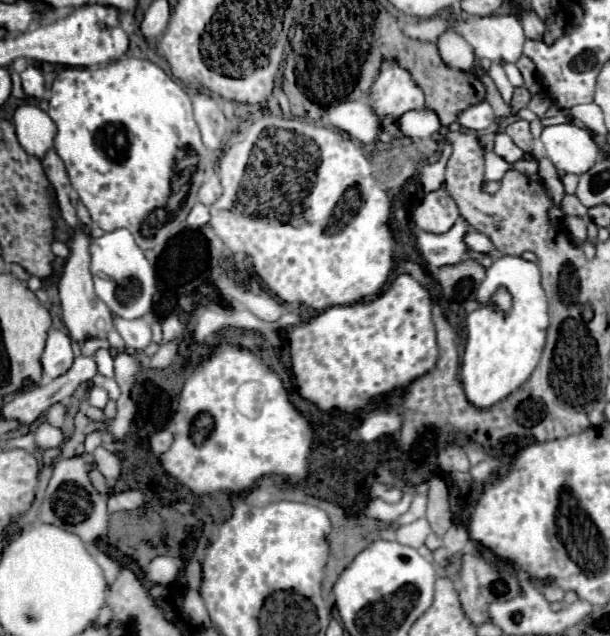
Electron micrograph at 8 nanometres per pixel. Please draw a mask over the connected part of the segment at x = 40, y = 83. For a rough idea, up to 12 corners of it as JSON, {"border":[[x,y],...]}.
{"border":[[35,66],[21,72],[25,96],[43,98],[45,80]]}

